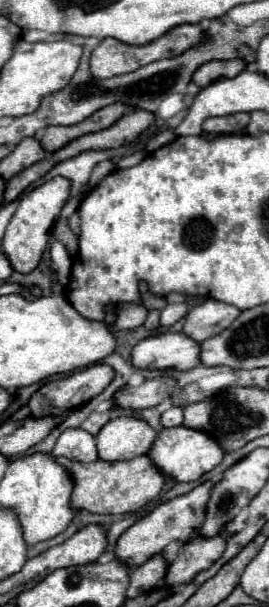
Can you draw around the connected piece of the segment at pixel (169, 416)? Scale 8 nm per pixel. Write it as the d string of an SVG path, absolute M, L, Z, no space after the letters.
M176 406L168 408L168 410L162 414L160 424L162 424L164 428L174 428L174 426L180 426L180 424L182 424L182 412L180 412L180 408L176 408Z

